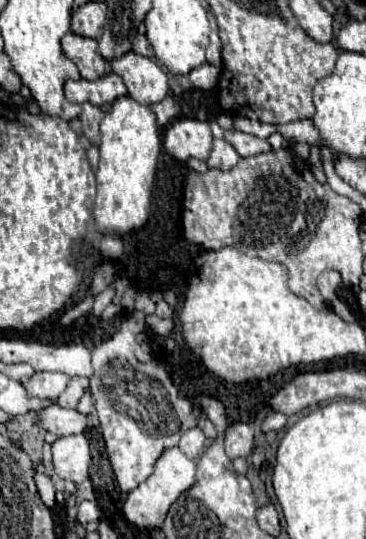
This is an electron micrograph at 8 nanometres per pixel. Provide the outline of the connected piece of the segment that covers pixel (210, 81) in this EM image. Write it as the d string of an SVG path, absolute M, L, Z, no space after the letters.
M203 63L201 67L197 67L197 69L193 69L191 73L189 73L189 79L193 81L193 85L195 87L199 87L199 89L213 89L213 87L217 87L217 83L219 83L219 69L217 67L213 67L213 65L209 65L209 63Z

